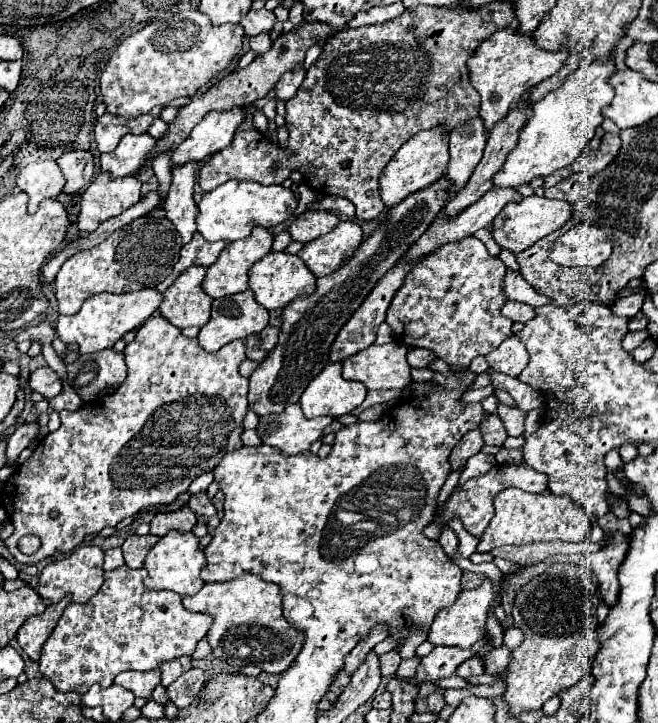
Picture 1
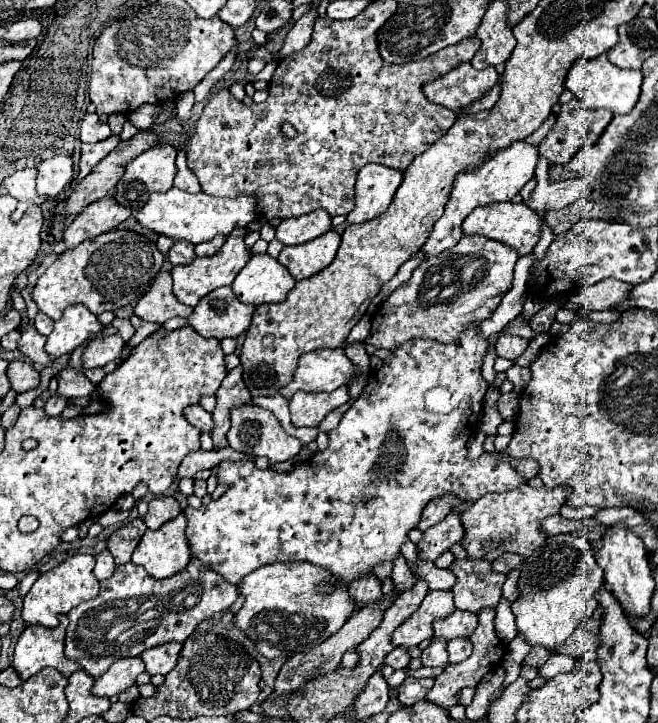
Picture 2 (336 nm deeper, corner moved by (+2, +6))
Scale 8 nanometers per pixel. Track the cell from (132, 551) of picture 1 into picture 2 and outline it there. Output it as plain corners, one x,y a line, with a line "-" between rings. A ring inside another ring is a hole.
136,518
130,524
118,528
116,532
112,532
108,536
106,548
112,552
116,564
128,564
130,562
130,556
132,556
134,548
138,546
144,532
146,532
146,526
144,526
142,518

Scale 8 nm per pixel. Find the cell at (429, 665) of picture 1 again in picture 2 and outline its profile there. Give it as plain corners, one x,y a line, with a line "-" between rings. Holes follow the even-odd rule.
454,610
450,616
436,620
434,624
434,636
442,638
460,638
460,636
470,636
474,628
478,626
478,616
472,612
462,612

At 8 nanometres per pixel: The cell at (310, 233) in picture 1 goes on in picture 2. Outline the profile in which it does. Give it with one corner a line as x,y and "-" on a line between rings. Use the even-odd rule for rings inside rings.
314,210
310,214
298,216
298,218
282,220
280,226
276,228
276,240
280,240
286,246
310,242
310,240
326,234
332,228
330,220
332,218
324,210

